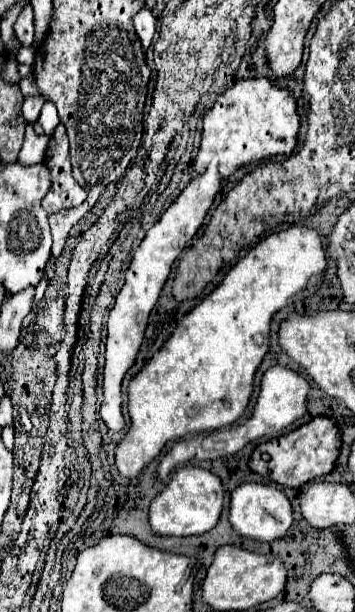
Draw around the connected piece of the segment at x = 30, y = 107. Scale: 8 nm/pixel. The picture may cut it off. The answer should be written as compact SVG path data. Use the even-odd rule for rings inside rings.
M29 96L25 98L23 102L23 118L25 118L25 124L33 124L37 118L39 118L39 112L41 112L41 106L43 106L43 98L41 96Z

